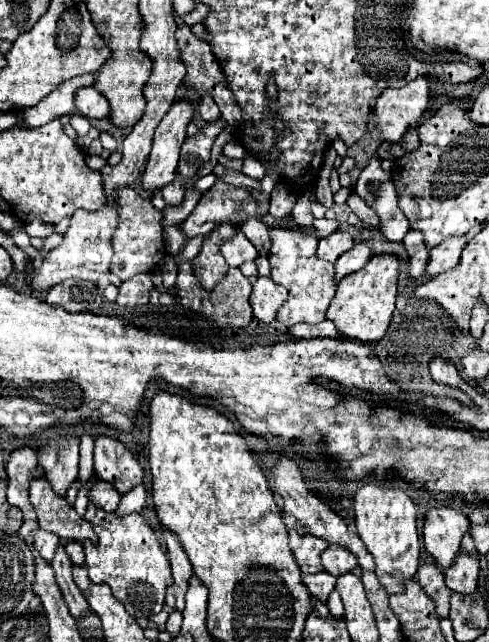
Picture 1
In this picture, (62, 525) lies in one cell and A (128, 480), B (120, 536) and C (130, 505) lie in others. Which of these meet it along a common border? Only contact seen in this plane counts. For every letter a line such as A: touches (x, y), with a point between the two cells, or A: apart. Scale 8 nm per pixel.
A: apart
B: touches (93, 531)
C: apart

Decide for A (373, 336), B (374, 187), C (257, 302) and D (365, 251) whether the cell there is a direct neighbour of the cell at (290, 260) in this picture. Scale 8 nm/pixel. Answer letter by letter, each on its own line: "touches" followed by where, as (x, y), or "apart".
A: touches (331, 299)
B: apart
C: touches (286, 292)
D: touches (335, 272)

